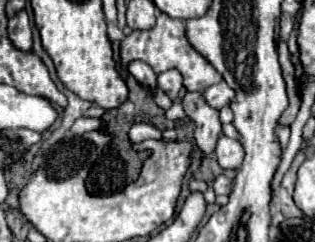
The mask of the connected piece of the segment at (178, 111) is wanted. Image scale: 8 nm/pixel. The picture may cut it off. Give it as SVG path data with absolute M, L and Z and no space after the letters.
M182 87L180 93L178 93L178 97L172 99L172 107L166 111L166 117L168 117L168 119L176 121L176 119L182 119L182 117L184 117L184 109L182 109L182 103L180 103L182 97L184 97L184 93L186 93L186 87Z

